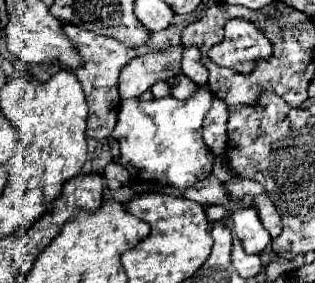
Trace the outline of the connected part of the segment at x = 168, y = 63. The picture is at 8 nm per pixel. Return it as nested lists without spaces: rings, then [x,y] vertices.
[[[169,46],[167,50],[151,50],[143,56],[133,58],[119,78],[121,100],[137,98],[147,92],[155,82],[169,80],[181,70],[183,46]]]

